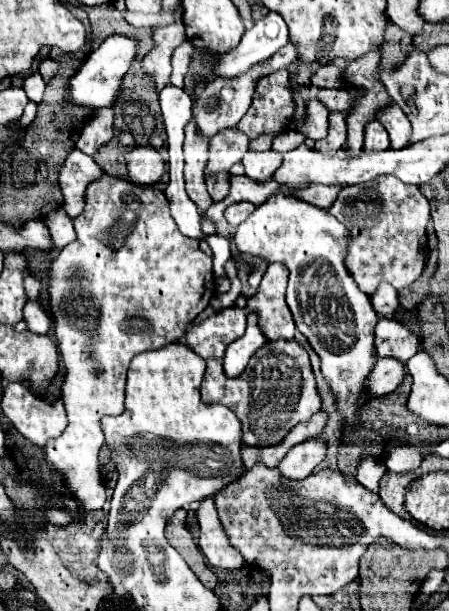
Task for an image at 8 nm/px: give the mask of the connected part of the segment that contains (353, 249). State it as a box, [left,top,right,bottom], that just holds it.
[328,175,430,295]

